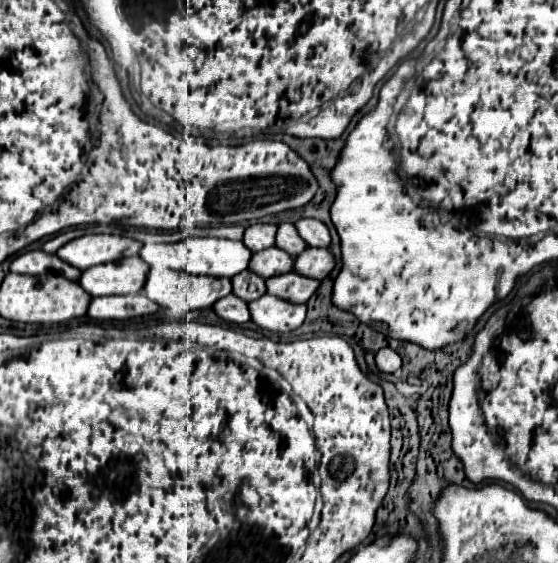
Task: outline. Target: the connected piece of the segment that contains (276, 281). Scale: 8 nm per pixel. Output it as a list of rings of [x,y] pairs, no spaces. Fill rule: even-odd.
[[[289,271],[283,275],[269,277],[265,281],[265,285],[267,285],[267,293],[271,293],[279,299],[287,299],[291,303],[307,303],[307,299],[319,287],[319,281],[311,279],[311,277],[303,277],[295,271]]]

